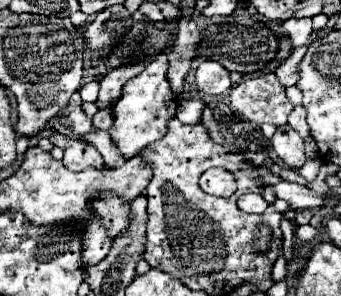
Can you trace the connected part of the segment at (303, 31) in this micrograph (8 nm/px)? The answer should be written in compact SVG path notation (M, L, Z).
M291 16L287 22L283 22L283 28L285 28L285 32L287 32L287 36L289 36L291 44L293 44L293 50L297 50L297 48L301 48L301 46L307 42L307 38L311 36L311 32L313 32L313 22L311 22L311 18Z

